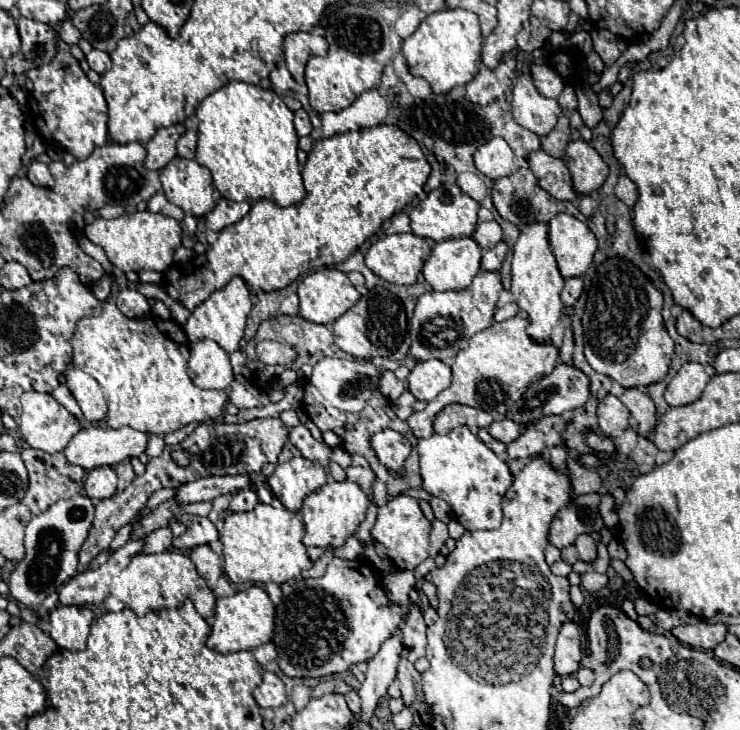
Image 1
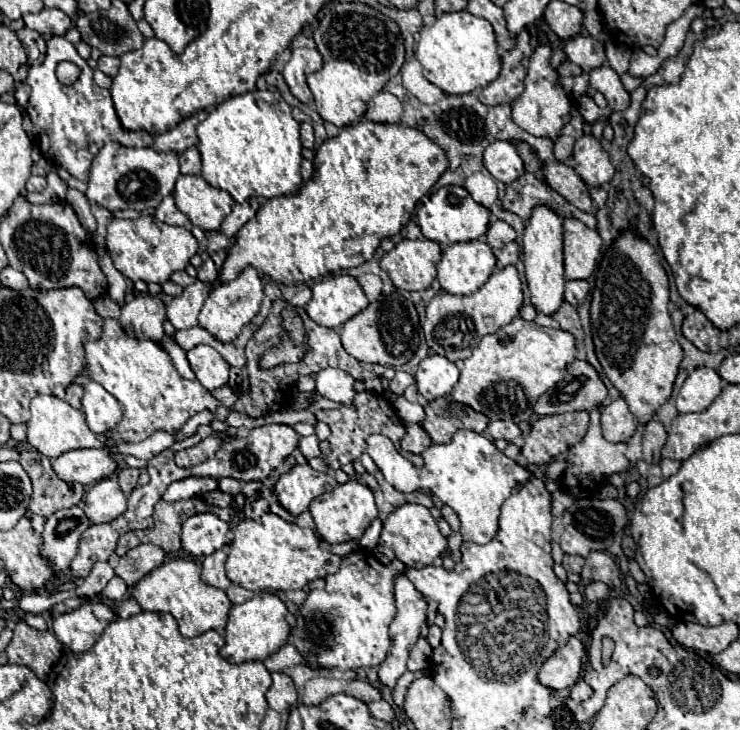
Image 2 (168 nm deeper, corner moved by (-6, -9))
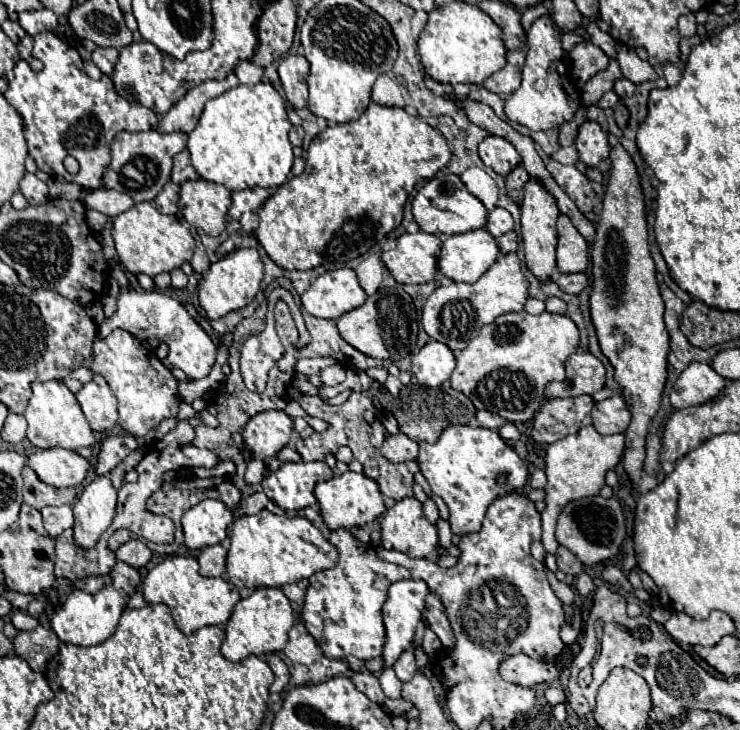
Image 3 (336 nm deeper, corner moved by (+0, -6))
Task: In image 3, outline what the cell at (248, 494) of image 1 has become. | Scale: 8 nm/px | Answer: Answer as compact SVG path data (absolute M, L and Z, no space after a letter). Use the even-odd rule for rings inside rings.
M256 492L242 499L240 508L247 515L254 515L265 509L268 503L269 499L264 492Z

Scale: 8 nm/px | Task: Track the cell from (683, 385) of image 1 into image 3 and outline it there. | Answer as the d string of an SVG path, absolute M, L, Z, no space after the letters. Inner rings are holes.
M706 362L688 364L688 368L684 368L684 372L678 376L670 392L670 402L674 408L698 406L718 396L722 388L724 378L718 376L710 364Z

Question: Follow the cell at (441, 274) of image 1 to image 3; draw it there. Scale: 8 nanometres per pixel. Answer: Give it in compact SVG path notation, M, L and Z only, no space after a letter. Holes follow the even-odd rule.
M484 230L454 234L444 238L438 272L454 282L476 282L498 258L500 250L496 240Z

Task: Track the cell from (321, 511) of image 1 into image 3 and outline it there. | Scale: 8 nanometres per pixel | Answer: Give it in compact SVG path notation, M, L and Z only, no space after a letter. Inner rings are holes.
M346 472L332 480L320 482L314 488L314 496L320 504L320 516L330 530L354 528L354 526L362 528L362 526L370 524L372 520L376 520L386 510L386 506L382 502L382 494L378 490L378 484L370 478L366 478L364 474L356 474L356 472Z

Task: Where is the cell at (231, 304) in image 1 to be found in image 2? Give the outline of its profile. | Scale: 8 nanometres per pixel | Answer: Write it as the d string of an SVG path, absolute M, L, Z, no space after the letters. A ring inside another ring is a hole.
M248 265L236 279L232 279L228 283L218 281L214 285L214 289L210 291L210 295L204 301L198 323L200 323L200 327L208 329L220 341L224 341L224 343L234 341L240 335L242 327L258 313L262 299L264 299L264 281L258 275L258 271Z

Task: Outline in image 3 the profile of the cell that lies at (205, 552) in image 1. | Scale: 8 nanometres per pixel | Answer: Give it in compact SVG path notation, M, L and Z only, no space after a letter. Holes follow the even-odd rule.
M222 544L208 546L200 552L198 564L200 564L200 574L208 578L220 578L226 572L226 548Z

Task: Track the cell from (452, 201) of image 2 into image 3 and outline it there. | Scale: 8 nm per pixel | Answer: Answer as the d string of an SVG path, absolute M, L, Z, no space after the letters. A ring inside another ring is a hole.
M440 174L440 176L434 176L432 180L428 180L418 190L418 194L412 202L412 214L422 232L436 234L436 236L440 236L440 234L452 236L452 234L464 234L470 230L484 228L488 210L476 196L472 196L466 190L464 182L456 174Z

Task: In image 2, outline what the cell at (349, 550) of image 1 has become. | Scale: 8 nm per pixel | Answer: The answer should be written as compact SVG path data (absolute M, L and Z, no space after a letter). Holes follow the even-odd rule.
M266 513L260 521L244 519L234 529L234 541L226 561L226 575L232 583L250 591L288 591L302 589L314 579L338 571L342 557L322 549L320 537L312 529L302 529L274 513Z

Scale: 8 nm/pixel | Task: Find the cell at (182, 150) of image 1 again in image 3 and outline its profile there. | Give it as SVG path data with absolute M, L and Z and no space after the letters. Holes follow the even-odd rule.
M184 148L180 154L174 156L174 168L172 168L172 182L174 184L182 184L186 180L196 180L198 174L190 164L190 152L188 148Z

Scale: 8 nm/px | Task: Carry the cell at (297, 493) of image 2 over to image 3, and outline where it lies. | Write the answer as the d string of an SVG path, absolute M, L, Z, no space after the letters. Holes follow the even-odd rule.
M286 462L268 478L262 480L266 496L276 502L286 512L296 512L300 508L316 504L314 486L318 482L330 480L332 470L326 462Z

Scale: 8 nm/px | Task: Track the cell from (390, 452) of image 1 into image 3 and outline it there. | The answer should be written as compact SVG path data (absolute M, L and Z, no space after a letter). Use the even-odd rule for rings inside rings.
M448 426L434 442L420 442L418 466L428 480L432 492L440 496L450 508L450 526L456 536L478 532L488 506L510 492L520 490L526 484L528 470L518 454L506 446L498 432L472 426ZM506 476L506 484L498 484L498 478Z

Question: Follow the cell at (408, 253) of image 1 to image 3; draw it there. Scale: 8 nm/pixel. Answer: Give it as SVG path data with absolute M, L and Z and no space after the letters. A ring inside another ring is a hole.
M402 234L394 250L382 252L382 262L398 284L424 284L436 274L440 244L434 234Z

